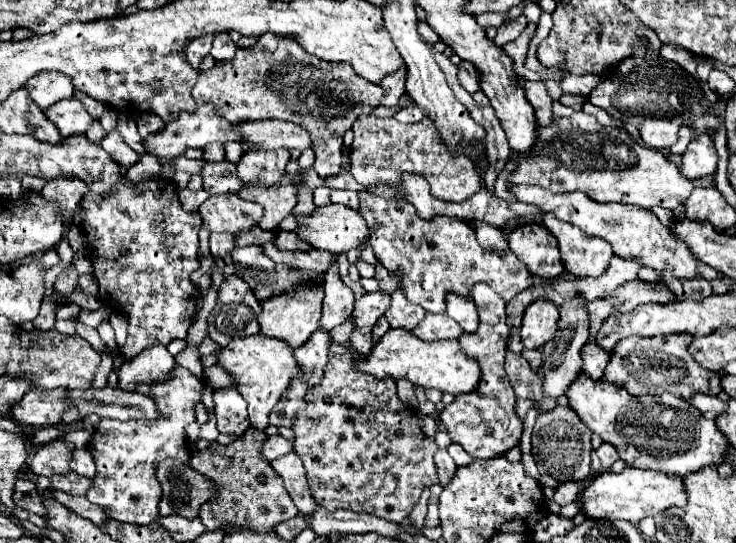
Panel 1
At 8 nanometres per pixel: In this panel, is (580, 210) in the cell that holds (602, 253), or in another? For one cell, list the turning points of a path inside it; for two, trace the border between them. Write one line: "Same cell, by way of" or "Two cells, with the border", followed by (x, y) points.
Two cells, with the border (545, 213), (555, 215), (559, 220), (580, 228), (589, 236), (607, 240), (614, 248), (616, 255)

